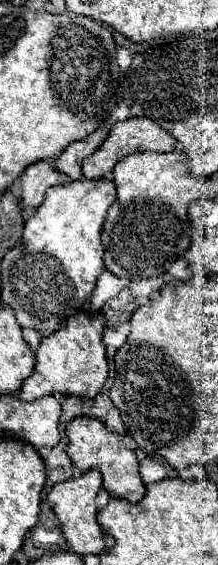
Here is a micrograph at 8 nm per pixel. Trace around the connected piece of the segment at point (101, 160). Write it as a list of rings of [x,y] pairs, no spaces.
[[[133,116],[133,118],[127,118],[123,122],[117,122],[113,124],[109,136],[105,138],[105,142],[101,144],[101,148],[97,148],[93,154],[89,154],[85,160],[83,160],[83,176],[93,180],[93,178],[109,178],[111,172],[113,172],[113,166],[129,156],[129,154],[135,154],[135,152],[145,152],[145,150],[153,150],[153,152],[171,152],[175,148],[175,138],[169,136],[157,122],[149,120],[149,118],[141,118],[141,116]]]

